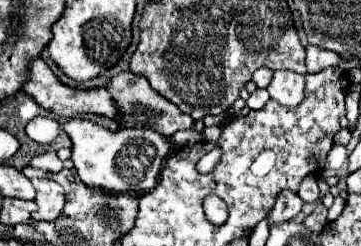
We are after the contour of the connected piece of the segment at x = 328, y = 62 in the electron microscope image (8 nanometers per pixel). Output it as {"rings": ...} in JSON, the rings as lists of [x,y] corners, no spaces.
{"rings":[[[313,44],[307,46],[307,72],[319,72],[335,64],[341,64],[341,58],[337,56],[337,52],[327,52],[325,48],[317,48]]]}

